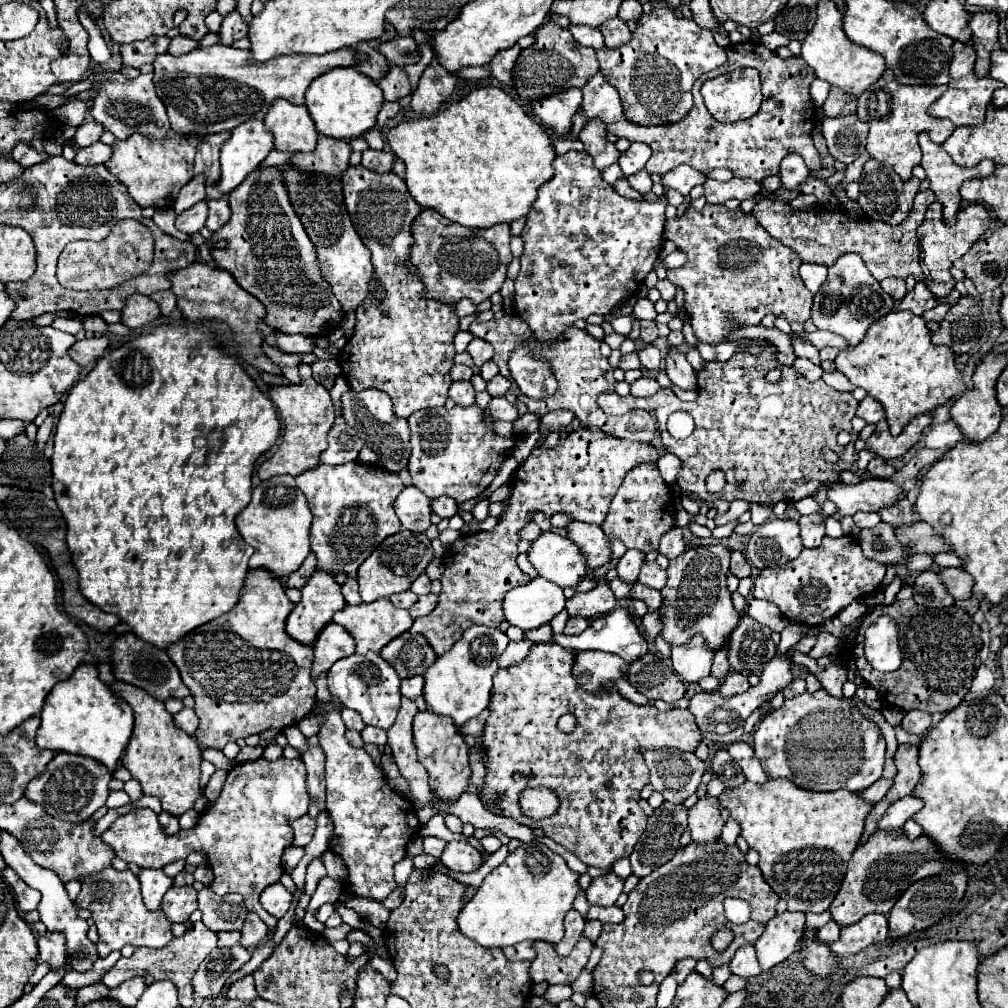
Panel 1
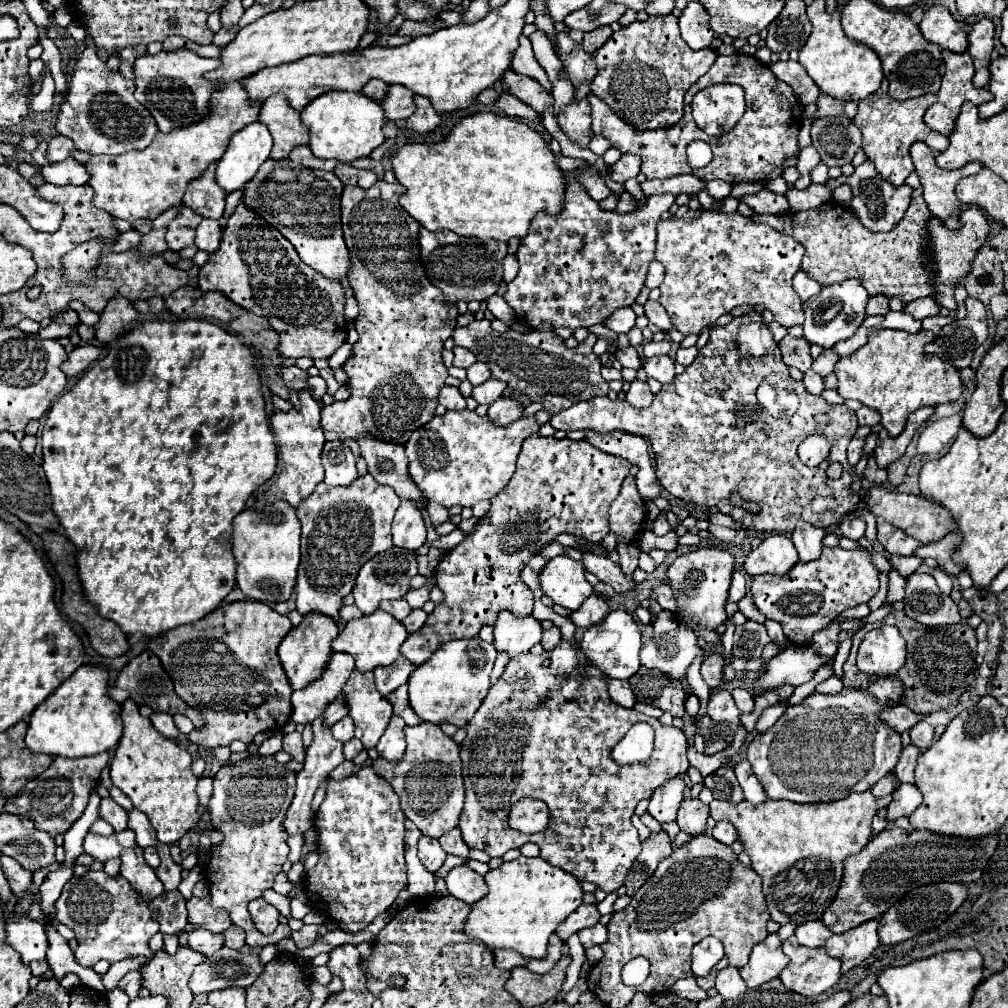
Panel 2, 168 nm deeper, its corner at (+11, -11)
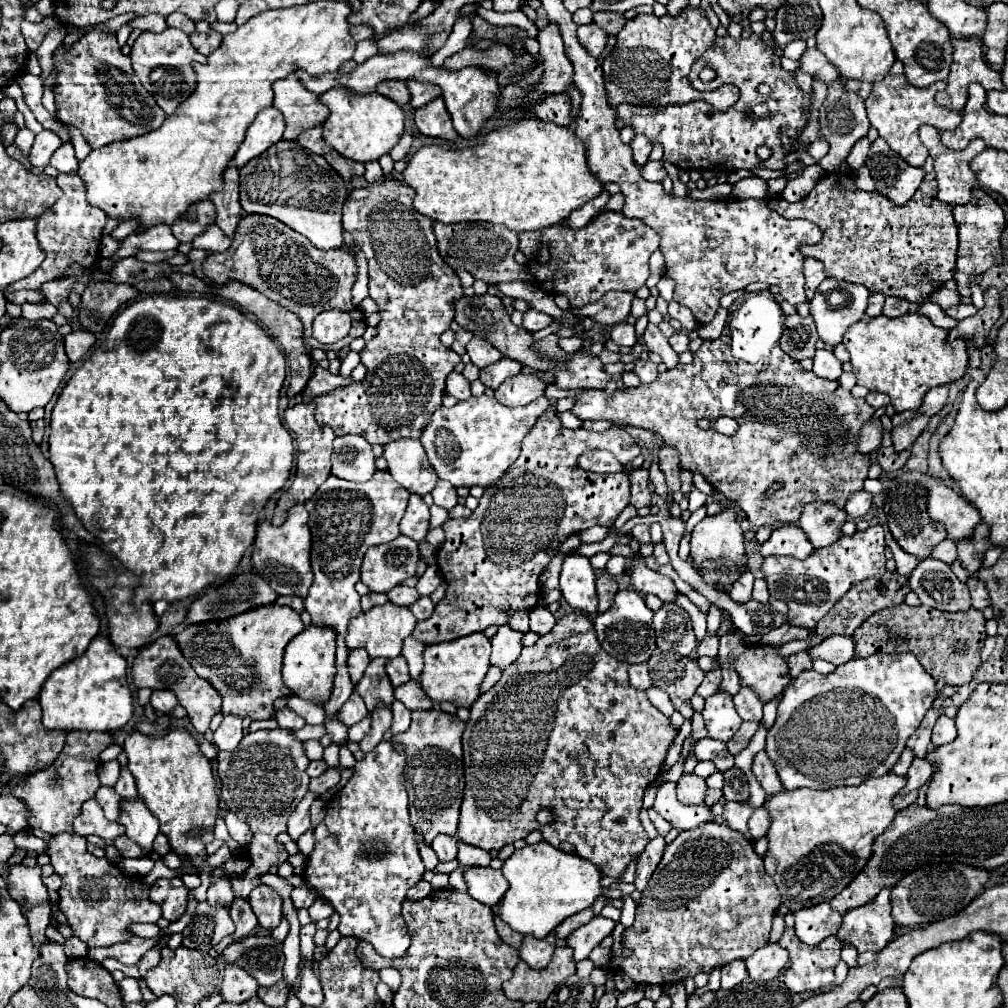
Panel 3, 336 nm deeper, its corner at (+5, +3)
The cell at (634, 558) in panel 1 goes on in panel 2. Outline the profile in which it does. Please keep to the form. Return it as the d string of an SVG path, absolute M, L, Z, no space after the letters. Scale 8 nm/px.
M619 544L619 566L625 576L631 576L637 570L637 556L639 556L639 546L635 544Z

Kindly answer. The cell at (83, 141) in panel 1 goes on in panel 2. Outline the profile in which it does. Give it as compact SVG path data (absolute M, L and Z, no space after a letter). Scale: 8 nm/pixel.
M57 134L55 138L49 140L49 148L47 148L47 160L49 162L61 162L65 158L69 158L73 152L77 152L73 140L69 140L67 136L61 136Z

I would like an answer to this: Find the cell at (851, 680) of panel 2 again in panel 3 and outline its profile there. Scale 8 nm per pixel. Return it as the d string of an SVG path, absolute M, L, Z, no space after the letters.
M901 604L897 608L883 610L879 614L873 614L869 622L863 622L863 626L857 628L853 634L857 642L857 658L867 658L883 648L887 648L887 640L891 638L905 638L907 644L893 646L893 650L913 650L917 660L929 670L935 678L937 684L943 686L963 686L971 682L975 670L981 664L981 650L983 642L987 638L985 634L985 618L981 610L967 610L967 612L941 612L935 608L927 606L907 606Z

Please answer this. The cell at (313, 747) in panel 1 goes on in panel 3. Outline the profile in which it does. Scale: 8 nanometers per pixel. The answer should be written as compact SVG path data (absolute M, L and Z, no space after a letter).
M281 708L281 710L275 710L273 712L273 718L277 720L279 726L285 726L289 730L299 730L305 726L305 720L301 716L297 716L291 708Z

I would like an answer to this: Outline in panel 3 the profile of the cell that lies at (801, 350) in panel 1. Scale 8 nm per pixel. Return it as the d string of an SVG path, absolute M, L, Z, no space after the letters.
M799 314L787 316L785 328L781 334L781 350L787 352L793 360L805 360L815 356L815 342L817 342L817 328L811 316L803 318Z

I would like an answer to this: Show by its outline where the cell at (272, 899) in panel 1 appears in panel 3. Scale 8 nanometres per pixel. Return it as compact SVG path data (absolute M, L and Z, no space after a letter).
M259 884L253 888L253 892L249 894L247 898L257 922L261 928L265 930L273 930L279 922L281 922L281 896L265 886L265 884Z

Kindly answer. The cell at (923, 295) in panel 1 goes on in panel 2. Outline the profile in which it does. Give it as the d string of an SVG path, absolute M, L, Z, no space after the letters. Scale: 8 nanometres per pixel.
M927 296L927 298L919 298L919 300L913 300L913 302L905 304L903 312L911 314L915 320L923 320L927 316L939 314L939 306L935 304L935 300L931 296Z

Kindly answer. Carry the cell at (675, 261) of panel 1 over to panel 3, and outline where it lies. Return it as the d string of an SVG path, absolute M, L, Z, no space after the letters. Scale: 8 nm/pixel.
M655 250L651 254L649 268L651 268L651 274L665 274L665 262L663 262L663 252L661 250Z

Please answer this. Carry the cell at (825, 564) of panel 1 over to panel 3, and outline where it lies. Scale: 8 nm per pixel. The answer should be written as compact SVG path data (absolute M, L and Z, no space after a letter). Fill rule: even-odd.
M869 526L865 532L857 532L855 536L843 536L835 544L813 550L809 558L795 560L795 558L765 558L761 572L767 580L769 594L789 604L787 620L793 626L805 626L811 632L815 624L835 606L835 602L857 582L869 578L873 574L885 572L885 534L883 528ZM853 550L853 552L843 552Z

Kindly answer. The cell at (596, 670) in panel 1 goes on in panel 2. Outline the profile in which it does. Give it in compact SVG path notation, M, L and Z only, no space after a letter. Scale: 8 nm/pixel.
M607 678L607 692L611 696L611 700L619 706L625 706L625 708L631 708L635 704L635 696L629 688L629 682L627 680L613 680L613 678Z

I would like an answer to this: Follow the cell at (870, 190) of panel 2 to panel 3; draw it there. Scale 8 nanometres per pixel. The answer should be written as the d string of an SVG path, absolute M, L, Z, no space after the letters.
M877 138L871 144L867 168L877 184L877 192L885 194L897 206L903 206L919 188L921 180L925 178L923 168L909 166L883 138Z

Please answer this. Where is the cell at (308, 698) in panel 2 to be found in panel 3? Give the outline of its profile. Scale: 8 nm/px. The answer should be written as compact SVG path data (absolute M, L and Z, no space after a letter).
M351 650L349 652L349 674L351 674L353 684L357 684L363 678L369 662L371 662L371 658L365 650Z

